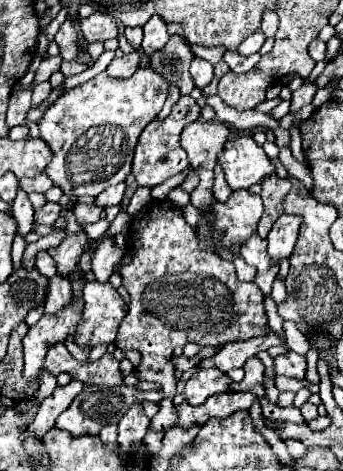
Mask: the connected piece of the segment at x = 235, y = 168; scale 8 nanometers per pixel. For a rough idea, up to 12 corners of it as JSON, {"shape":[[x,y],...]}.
{"shape":[[252,136],[218,156],[232,190],[248,190],[274,164]]}

